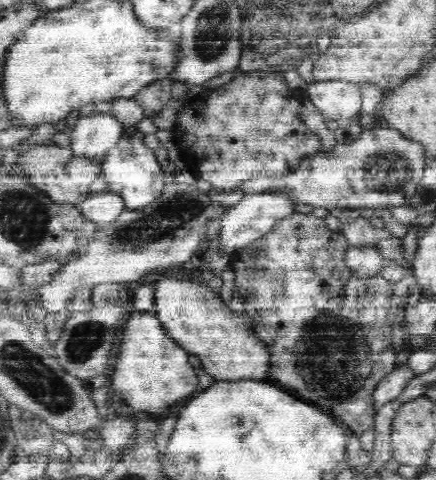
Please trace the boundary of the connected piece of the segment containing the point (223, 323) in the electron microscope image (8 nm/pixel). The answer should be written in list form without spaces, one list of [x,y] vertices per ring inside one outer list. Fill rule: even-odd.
[[[163,277],[153,281],[152,310],[163,332],[189,354],[201,361],[202,367],[215,379],[263,379],[270,381],[269,358],[261,338],[251,329],[251,322],[242,313],[228,308],[221,299],[219,290],[208,287],[204,282]],[[227,343],[229,347],[225,349]],[[227,351],[227,353],[223,353]]]

